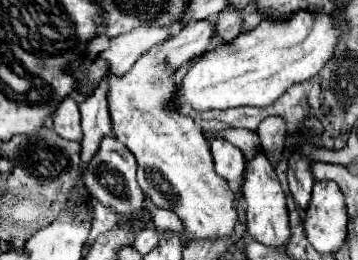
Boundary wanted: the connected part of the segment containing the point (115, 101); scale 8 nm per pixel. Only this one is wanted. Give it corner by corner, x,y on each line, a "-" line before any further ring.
209,20
183,26
177,34
171,34
171,38
147,50
147,54
141,54
135,66
121,78
109,74
109,66
103,58
83,58
79,70
75,70
75,80
85,82
77,88
83,98
93,94
103,76
109,78
107,102
113,136
137,158
137,182
145,196
149,196
155,206
173,210
187,228
185,232
189,240
231,234
237,222
237,210
233,208
235,192
221,176
217,176
209,142
203,138
201,126
195,124
189,114
171,106
171,94
175,94
173,72
209,48
213,42
213,28
215,24

